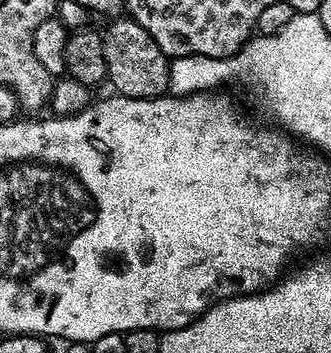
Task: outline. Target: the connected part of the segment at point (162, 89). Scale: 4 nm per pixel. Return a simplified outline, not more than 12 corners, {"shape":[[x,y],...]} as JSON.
{"shape":[[130,18],[102,33],[107,80],[120,96],[168,91],[169,57]]}

